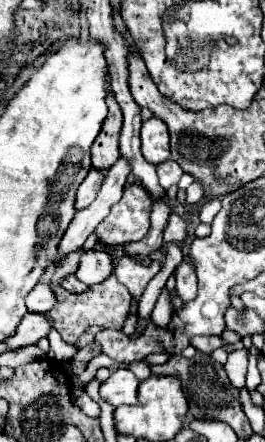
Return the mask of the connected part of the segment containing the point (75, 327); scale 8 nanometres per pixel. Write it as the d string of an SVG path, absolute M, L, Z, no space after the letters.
M112 270L112 274L94 286L88 286L86 292L82 294L72 294L66 292L60 286L50 284L54 296L56 296L56 306L52 306L44 316L48 316L54 326L58 326L58 332L62 339L71 345L76 344L80 334L88 328L88 326L100 326L100 328L122 328L122 322L126 320L128 312L130 312L130 292L126 290L126 286L122 286Z

